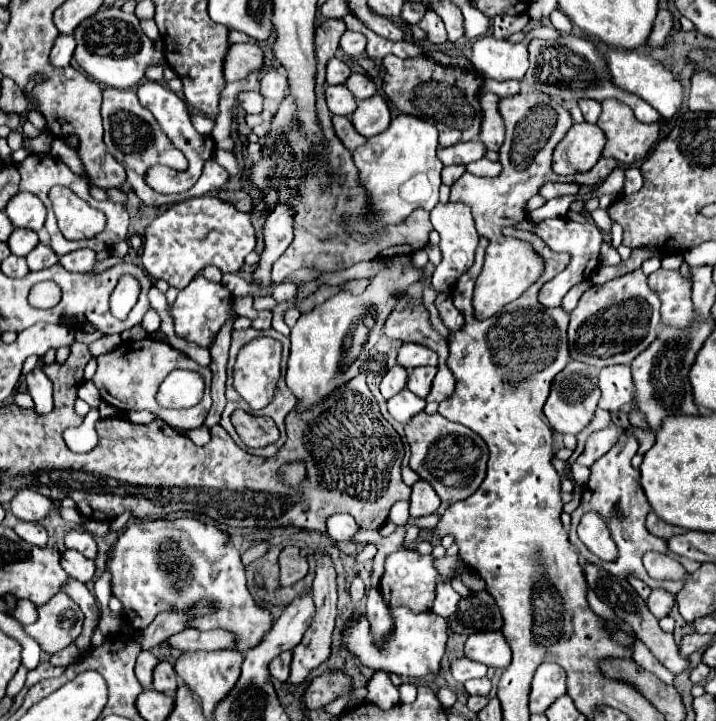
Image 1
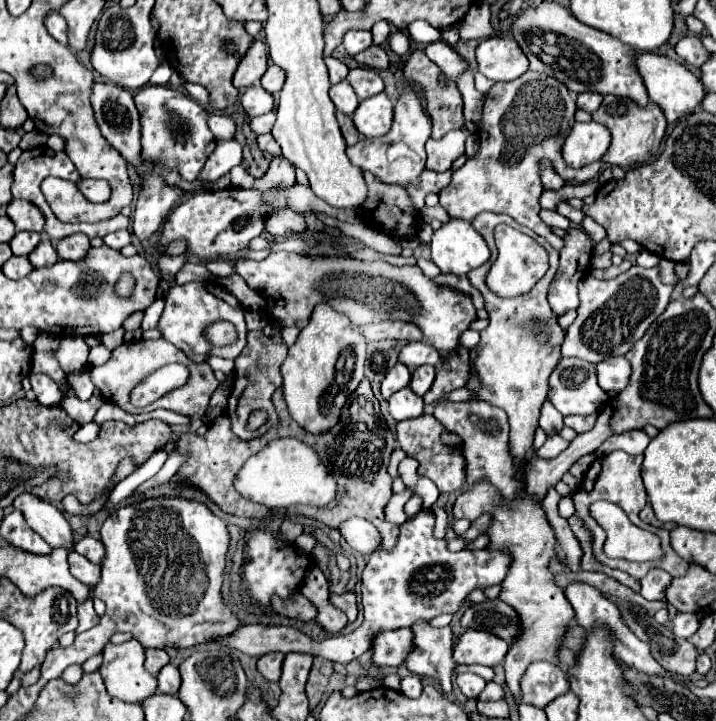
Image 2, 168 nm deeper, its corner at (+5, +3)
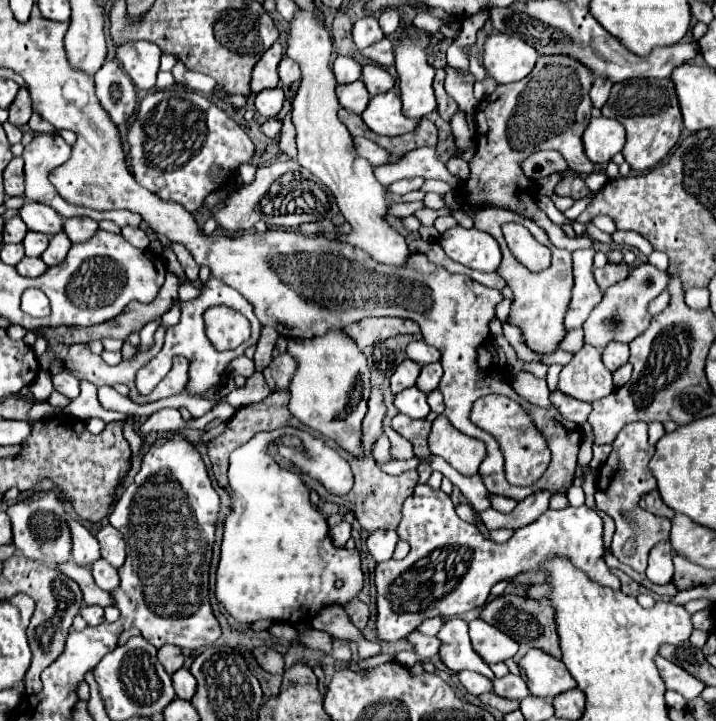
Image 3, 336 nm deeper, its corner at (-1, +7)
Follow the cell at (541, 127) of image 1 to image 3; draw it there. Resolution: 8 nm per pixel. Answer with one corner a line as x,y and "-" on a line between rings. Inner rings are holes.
540,57
532,73
522,81
498,85
498,89
488,99
482,99
474,113
476,153
468,163
468,179
458,187
458,199
468,207
496,207
532,219
546,231
548,239
558,249
572,253
576,249
592,247
592,241
586,235
574,239
568,237
546,217
546,213
542,213
542,209
536,207
536,185
522,173
522,161
540,149
556,149
562,153
570,165
570,171
576,175
584,177
594,173
594,165
588,161
582,149
582,133
590,121
592,109
588,97
592,81
592,73
570,57

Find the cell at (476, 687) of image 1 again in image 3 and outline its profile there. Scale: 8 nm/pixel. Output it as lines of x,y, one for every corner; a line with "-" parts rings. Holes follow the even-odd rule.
462,671
462,673
458,673
458,677
460,677
460,683
466,687
466,691
472,693
472,695
482,695
482,693
492,691
490,679
484,677
484,675
480,675
480,673

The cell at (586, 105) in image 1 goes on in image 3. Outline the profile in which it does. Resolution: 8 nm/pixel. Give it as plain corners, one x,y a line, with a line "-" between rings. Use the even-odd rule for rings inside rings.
596,77
594,83
592,83
592,89
590,89
590,99
592,99
592,105
594,107
602,107
606,103
606,97
610,95
610,81
608,79
602,79
602,77

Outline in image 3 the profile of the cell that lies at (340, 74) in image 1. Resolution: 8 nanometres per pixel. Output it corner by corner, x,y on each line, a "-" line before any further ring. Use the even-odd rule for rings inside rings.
338,55
334,59
334,75
336,75
338,83
352,83
352,81
360,79
360,69
362,67
352,57

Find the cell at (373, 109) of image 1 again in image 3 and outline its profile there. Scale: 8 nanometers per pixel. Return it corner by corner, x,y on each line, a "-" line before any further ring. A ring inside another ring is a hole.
394,91
380,93
370,99
368,109
362,113
362,121
378,135
396,137
408,133
418,125
418,121
410,121
408,117
404,117
400,105
400,97

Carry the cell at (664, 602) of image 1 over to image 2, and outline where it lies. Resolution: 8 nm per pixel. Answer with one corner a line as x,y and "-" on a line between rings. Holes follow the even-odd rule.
650,569
640,581
642,583
640,595
648,601
662,601
664,591
668,589
670,581
672,581
672,577
664,569

